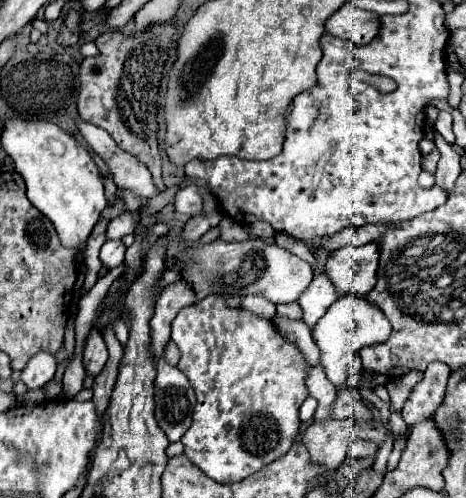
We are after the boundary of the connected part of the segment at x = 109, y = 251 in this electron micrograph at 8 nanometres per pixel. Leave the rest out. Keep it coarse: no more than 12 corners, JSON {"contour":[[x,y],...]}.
{"contour":[[105,241],[99,259],[107,271],[123,265],[125,245]]}

